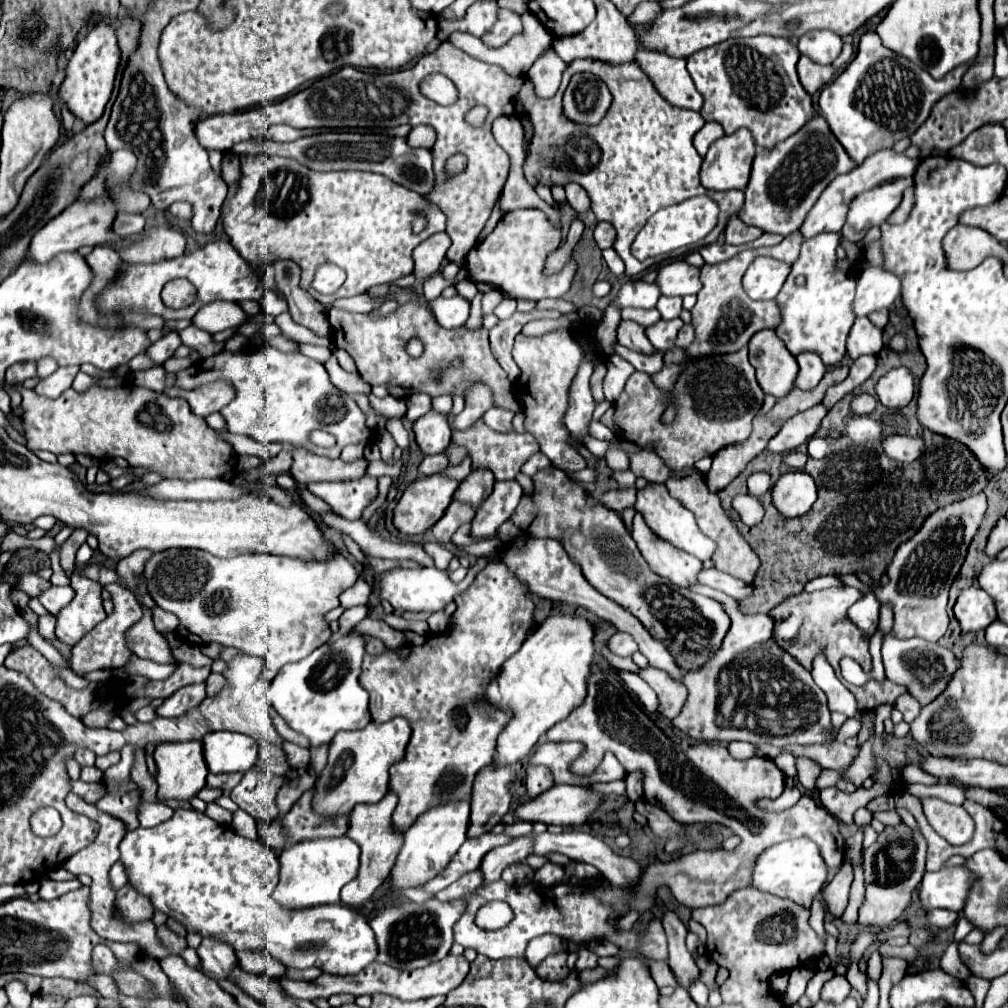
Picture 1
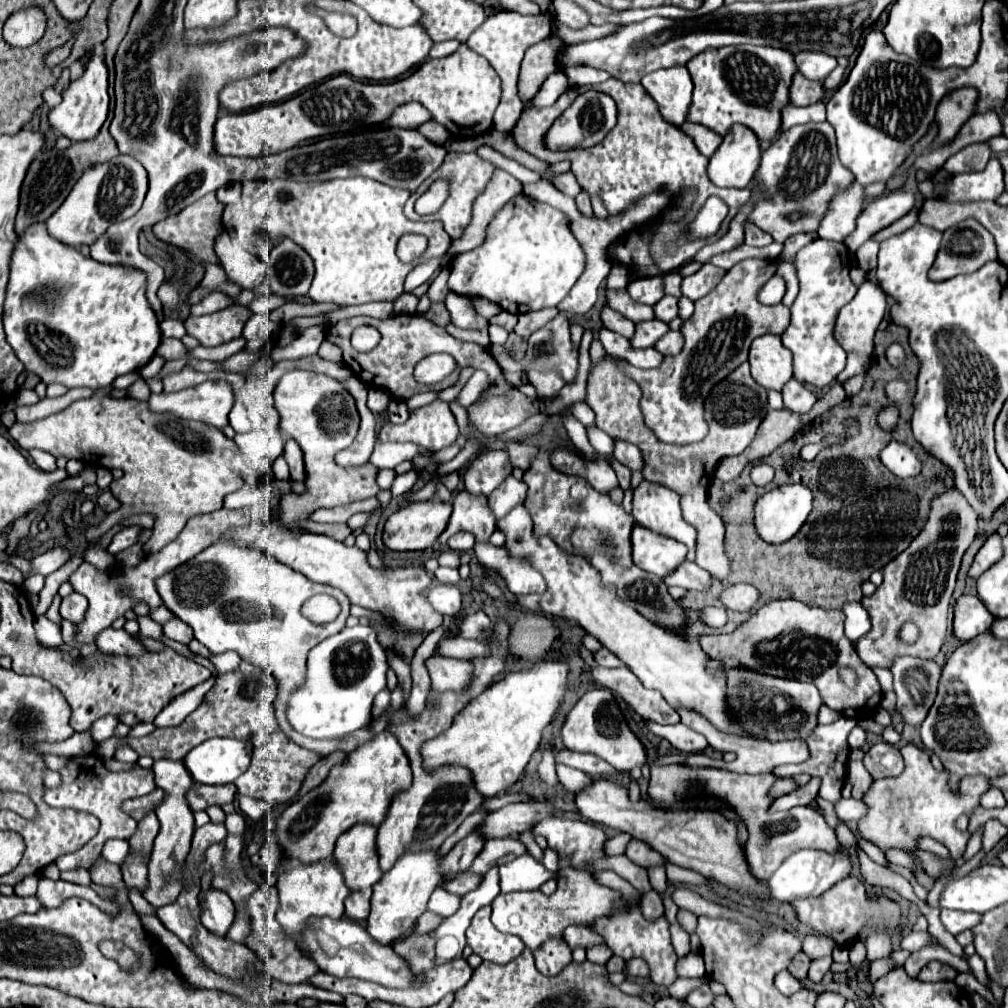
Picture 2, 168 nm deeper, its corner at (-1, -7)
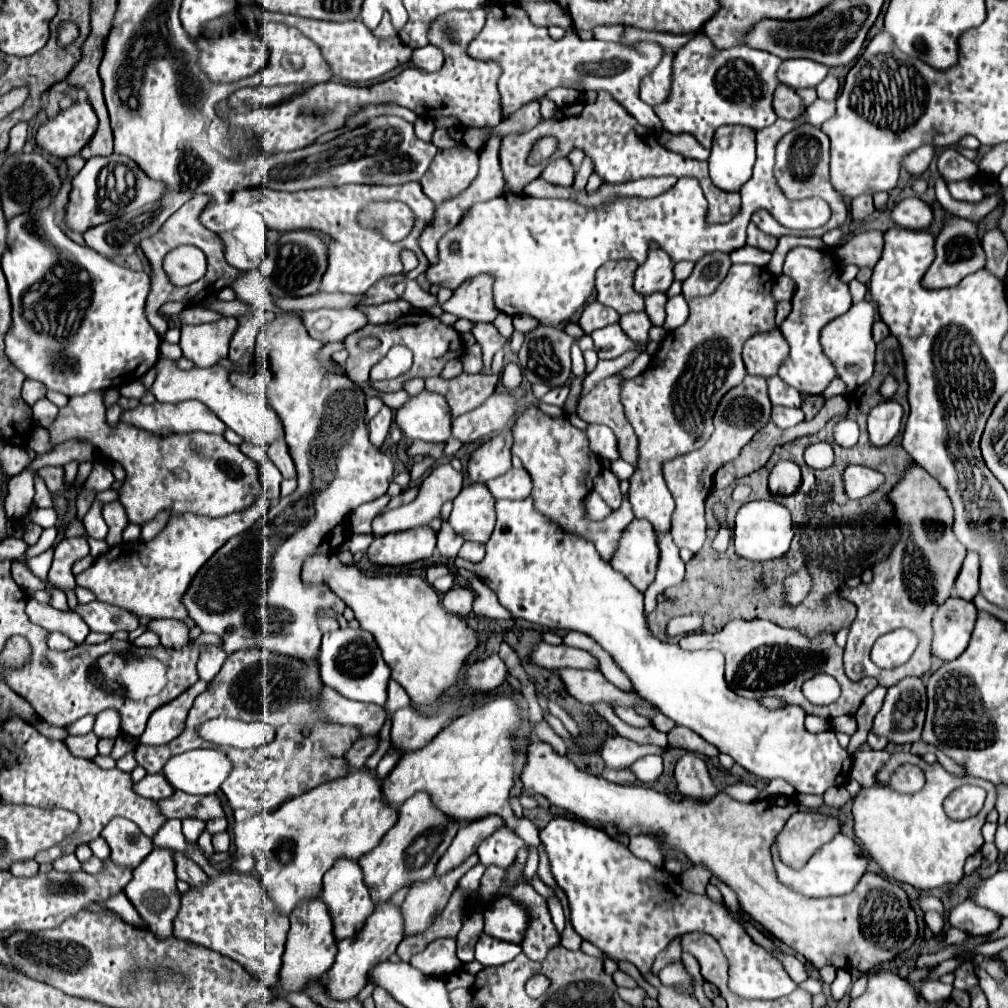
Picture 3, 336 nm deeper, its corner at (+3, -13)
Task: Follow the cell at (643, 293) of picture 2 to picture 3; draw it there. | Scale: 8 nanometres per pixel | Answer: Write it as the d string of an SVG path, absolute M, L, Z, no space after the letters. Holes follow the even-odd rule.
M651 248L651 256L643 266L637 268L633 288L641 296L649 296L653 292L667 292L673 282L673 264L667 260L665 252L659 248Z

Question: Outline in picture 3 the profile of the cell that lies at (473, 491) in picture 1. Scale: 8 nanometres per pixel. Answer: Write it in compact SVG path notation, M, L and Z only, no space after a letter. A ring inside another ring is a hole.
M501 432L481 444L469 460L467 474L473 484L485 484L511 468L511 432Z

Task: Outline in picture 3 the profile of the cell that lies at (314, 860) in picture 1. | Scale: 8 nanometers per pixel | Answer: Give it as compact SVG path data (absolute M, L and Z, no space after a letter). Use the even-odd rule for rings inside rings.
M321 896L301 900L289 914L289 920L291 920L291 928L287 934L287 946L283 954L281 986L289 992L299 992L303 990L303 984L311 980L311 976L319 978L325 970L331 968L337 954L337 940L333 936L333 922L329 916L329 908Z

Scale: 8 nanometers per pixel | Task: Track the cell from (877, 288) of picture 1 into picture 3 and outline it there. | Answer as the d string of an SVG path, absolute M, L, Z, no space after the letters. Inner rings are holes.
M861 300L853 304L843 316L831 320L821 332L821 344L823 352L827 352L827 358L835 364L839 378L845 380L847 392L853 392L857 386L865 384L873 374L875 364L875 342L871 336L871 328L875 322L875 306L871 300Z

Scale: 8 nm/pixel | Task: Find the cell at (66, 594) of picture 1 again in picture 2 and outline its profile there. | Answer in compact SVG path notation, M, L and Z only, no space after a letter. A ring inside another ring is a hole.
M73 592L67 598L63 598L59 612L63 618L67 618L71 622L83 622L85 612L87 612L87 598L83 598L83 594Z

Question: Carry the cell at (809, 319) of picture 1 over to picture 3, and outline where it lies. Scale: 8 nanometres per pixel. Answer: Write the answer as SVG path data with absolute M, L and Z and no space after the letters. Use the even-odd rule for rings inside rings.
M801 246L789 250L783 264L783 274L795 280L797 292L793 296L791 314L779 326L791 348L789 358L779 368L779 376L801 394L821 394L823 388L827 388L831 380L837 378L837 370L823 354L819 332L827 322L845 314L851 308L849 286L841 280L841 266L837 258L827 250L813 250Z

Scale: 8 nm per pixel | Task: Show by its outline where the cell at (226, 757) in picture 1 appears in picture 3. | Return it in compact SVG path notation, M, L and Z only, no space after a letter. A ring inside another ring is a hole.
M191 750L179 756L173 756L165 768L165 778L175 790L187 794L217 794L221 784L231 774L231 760L221 750Z

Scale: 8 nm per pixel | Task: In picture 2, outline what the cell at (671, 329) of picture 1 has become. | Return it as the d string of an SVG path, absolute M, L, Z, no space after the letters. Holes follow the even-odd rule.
M653 318L651 322L639 322L635 324L635 334L631 336L629 342L635 348L647 348L647 346L653 346L667 330L669 326L657 318Z

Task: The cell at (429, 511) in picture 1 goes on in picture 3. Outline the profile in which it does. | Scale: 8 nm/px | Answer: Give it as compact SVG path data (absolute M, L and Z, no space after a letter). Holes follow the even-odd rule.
M427 524L427 526L417 526L411 530L401 530L401 532L391 532L385 536L377 536L367 554L369 560L375 564L411 564L415 560L429 558L435 550L435 540L437 532Z

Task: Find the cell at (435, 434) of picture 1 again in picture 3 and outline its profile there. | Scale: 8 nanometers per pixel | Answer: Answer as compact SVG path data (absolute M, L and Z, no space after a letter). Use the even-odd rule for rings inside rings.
M421 392L397 410L397 426L409 440L441 444L451 436L451 410L441 394Z

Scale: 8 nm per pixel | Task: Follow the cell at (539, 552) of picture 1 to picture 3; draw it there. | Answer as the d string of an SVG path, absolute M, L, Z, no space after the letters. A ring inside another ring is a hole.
M485 484L465 486L453 500L449 526L473 542L487 542L495 528L495 498Z

